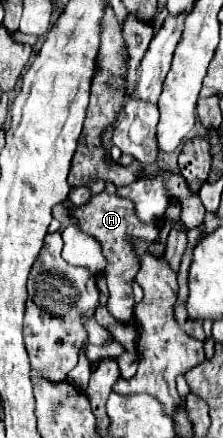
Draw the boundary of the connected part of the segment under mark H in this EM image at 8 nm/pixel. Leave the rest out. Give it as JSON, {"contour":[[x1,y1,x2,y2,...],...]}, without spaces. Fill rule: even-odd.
{"contour":[[99,194,93,196,83,208,73,208,73,218,67,216,67,208,65,204,59,204,53,208,53,218,57,218,63,226,69,224,81,224,85,226,83,230,91,236,95,236,95,240,99,240,101,248,103,248,103,256,107,258,107,268,105,268,105,278,107,278,107,286,109,286,109,302,107,308,109,312,123,324,127,324,133,318,133,280,135,274,141,268,141,260,135,252,135,244,131,242,131,238,143,240,143,242,157,242,159,240,159,224,143,224,143,220,139,220,135,216,135,206,131,204,131,200,123,200,115,194]]}

